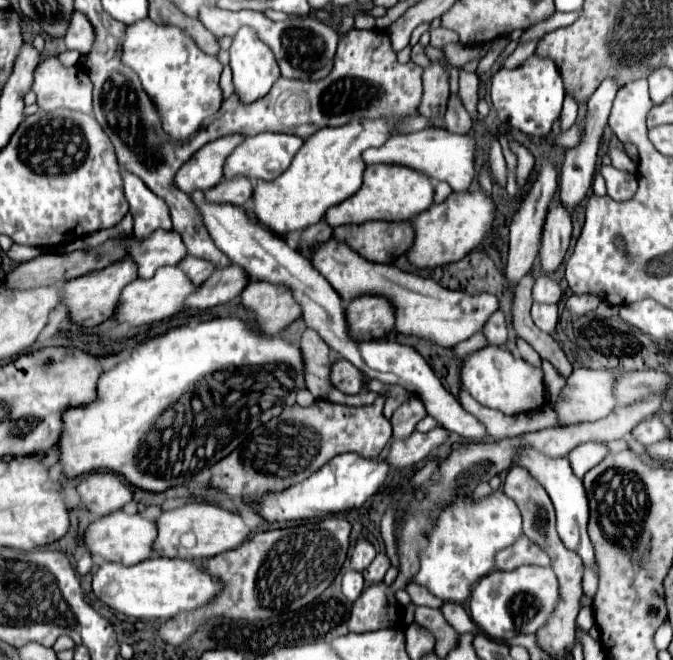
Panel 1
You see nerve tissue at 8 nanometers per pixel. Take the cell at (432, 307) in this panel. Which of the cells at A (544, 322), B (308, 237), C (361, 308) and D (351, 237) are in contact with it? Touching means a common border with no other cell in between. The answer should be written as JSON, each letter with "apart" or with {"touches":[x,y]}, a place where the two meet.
{"A":"apart","B":{"touches":[318,243]},"C":{"touches":[381,295]},"D":{"touches":[358,253]}}

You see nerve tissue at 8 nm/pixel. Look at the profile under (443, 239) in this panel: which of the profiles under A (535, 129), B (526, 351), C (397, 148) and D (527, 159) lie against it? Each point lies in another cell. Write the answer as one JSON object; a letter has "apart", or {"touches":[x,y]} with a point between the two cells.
{"A":"apart","B":"apart","C":{"touches":[463,191]},"D":"apart"}

